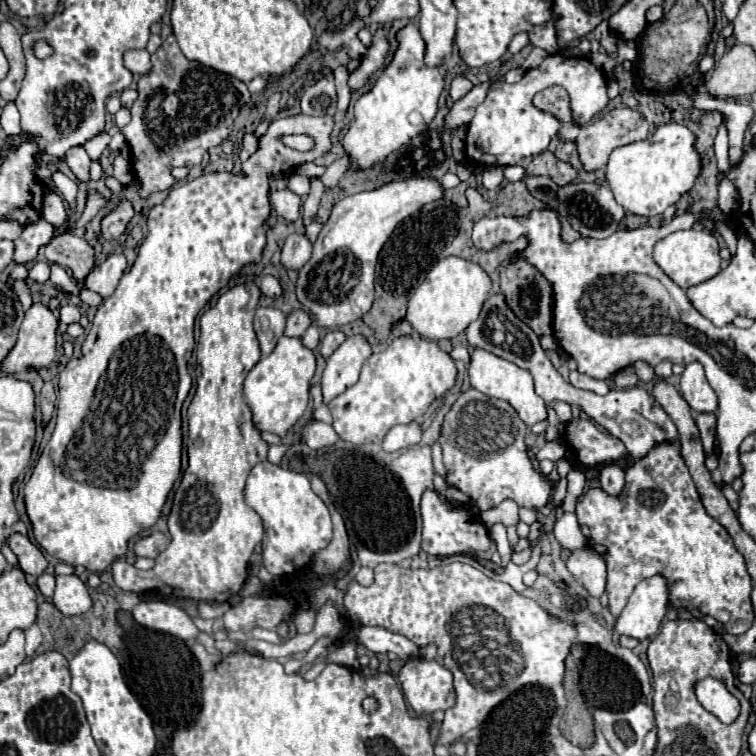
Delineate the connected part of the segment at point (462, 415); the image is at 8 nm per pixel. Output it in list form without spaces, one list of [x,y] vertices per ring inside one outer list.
[[[474,388],[462,392],[460,398],[450,408],[450,412],[444,416],[442,436],[440,436],[444,466],[448,472],[448,484],[462,490],[476,504],[476,508],[480,512],[490,510],[508,498],[514,500],[516,504],[520,504],[522,508],[530,508],[530,510],[540,508],[540,504],[548,502],[556,482],[552,482],[548,476],[544,476],[542,472],[538,472],[534,468],[534,464],[526,452],[524,436],[526,436],[526,424],[518,418],[516,410],[508,402],[488,398]]]

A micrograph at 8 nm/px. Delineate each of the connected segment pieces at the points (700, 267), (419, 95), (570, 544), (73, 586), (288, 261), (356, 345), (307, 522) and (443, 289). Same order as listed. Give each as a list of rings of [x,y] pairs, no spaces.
[[[678,230],[668,236],[664,236],[654,246],[654,262],[674,280],[680,288],[690,288],[694,284],[700,284],[720,272],[720,256],[718,256],[718,242],[716,238],[706,230]]]
[[[408,24],[398,34],[398,50],[390,66],[378,76],[370,92],[362,94],[354,106],[354,126],[344,136],[344,150],[350,164],[366,170],[376,162],[384,162],[388,154],[398,150],[404,142],[420,134],[436,116],[438,98],[444,88],[444,76],[438,68],[424,66],[424,40],[416,24]]]
[[[564,514],[556,522],[556,526],[554,526],[554,538],[566,550],[578,550],[578,548],[584,548],[584,546],[588,545],[588,540],[580,532],[580,526],[578,526],[574,514]]]
[[[76,574],[56,576],[56,590],[54,590],[52,602],[66,616],[84,614],[84,612],[88,612],[92,608],[88,588]]]
[[[290,234],[282,246],[282,266],[286,270],[298,272],[304,262],[312,256],[312,244],[304,234]]]
[[[350,336],[342,346],[338,346],[338,350],[328,358],[326,370],[322,374],[324,402],[330,402],[358,382],[360,368],[368,356],[370,344],[362,336]]]
[[[264,460],[252,468],[246,480],[244,498],[246,504],[264,520],[262,562],[270,574],[290,574],[306,566],[316,550],[328,546],[332,538],[330,512],[310,488],[306,474]]]
[[[448,256],[438,260],[432,270],[428,272],[426,280],[414,290],[412,298],[408,300],[408,314],[406,320],[412,328],[428,338],[428,340],[442,340],[442,338],[456,338],[460,332],[468,328],[480,314],[480,308],[490,292],[492,284],[488,274],[474,262],[462,260],[456,256]]]

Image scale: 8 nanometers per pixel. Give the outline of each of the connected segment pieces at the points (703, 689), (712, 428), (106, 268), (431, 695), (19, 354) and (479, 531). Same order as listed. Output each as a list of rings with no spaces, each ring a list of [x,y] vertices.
[[[702,678],[694,686],[696,697],[702,706],[714,714],[720,722],[732,724],[740,716],[740,702],[728,688],[716,678]]]
[[[696,414],[696,424],[700,430],[700,438],[704,444],[704,452],[712,454],[714,450],[714,436],[716,436],[716,414]]]
[[[112,254],[102,264],[92,268],[92,272],[84,280],[84,286],[92,292],[98,292],[102,298],[108,298],[114,294],[118,280],[124,274],[124,268],[126,268],[126,258],[122,254]]]
[[[408,660],[398,674],[398,682],[406,700],[418,714],[432,714],[454,704],[452,672],[448,672],[436,660]]]
[[[34,302],[18,330],[18,342],[2,362],[2,370],[22,372],[26,368],[42,368],[56,358],[56,316],[42,304]]]
[[[434,490],[424,492],[420,506],[422,506],[422,518],[424,518],[422,550],[426,554],[452,556],[452,554],[466,554],[472,550],[488,550],[490,548],[488,530],[464,506],[442,502]]]

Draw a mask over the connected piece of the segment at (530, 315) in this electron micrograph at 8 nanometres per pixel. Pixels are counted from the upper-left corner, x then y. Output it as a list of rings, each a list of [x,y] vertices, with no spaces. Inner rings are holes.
[[[518,260],[516,264],[500,268],[500,288],[506,296],[512,312],[526,322],[536,334],[552,334],[552,288],[548,280],[528,262]]]

